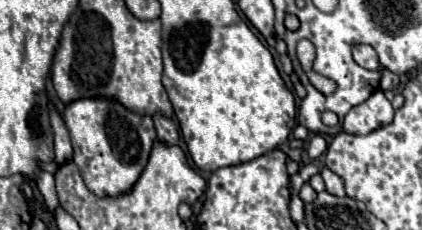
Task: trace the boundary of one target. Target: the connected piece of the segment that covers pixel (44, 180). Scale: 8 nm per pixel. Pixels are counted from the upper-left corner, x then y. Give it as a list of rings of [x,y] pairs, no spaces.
[[[42,171],[36,183],[38,183],[38,189],[40,189],[40,193],[44,195],[46,207],[48,207],[50,211],[54,211],[54,209],[58,207],[58,197],[56,197],[56,189],[54,189],[54,175],[52,175],[52,173],[46,173],[46,171]]]

